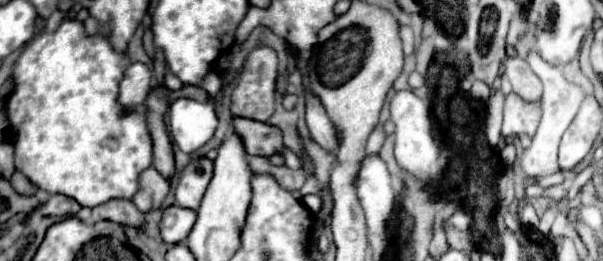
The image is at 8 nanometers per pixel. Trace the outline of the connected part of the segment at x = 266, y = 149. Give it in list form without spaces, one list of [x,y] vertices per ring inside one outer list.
[[[235,118],[235,132],[241,136],[247,154],[257,156],[271,156],[283,152],[283,134],[279,128],[247,120],[247,118]]]

